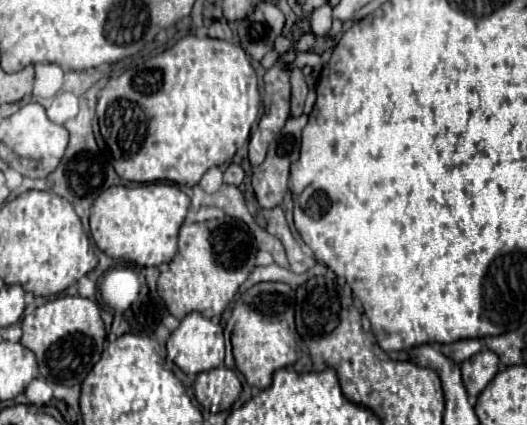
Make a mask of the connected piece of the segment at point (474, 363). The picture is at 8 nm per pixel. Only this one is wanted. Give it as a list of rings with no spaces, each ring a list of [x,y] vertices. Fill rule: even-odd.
[[[481,350],[473,358],[465,360],[461,364],[461,376],[469,396],[477,398],[481,390],[493,380],[497,370],[499,370],[499,358],[491,350]]]

